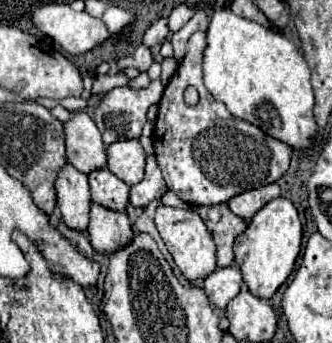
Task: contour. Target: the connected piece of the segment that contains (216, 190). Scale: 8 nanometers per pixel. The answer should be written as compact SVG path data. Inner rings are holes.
M195 32L187 42L187 54L183 62L179 64L159 102L153 146L169 190L173 190L187 204L215 206L227 204L241 192L277 182L289 170L295 150L289 144L265 134L257 126L231 116L221 102L213 100L213 96L203 86L203 48L205 32ZM187 86L195 86L199 92L199 104L193 108L183 102L183 90Z

